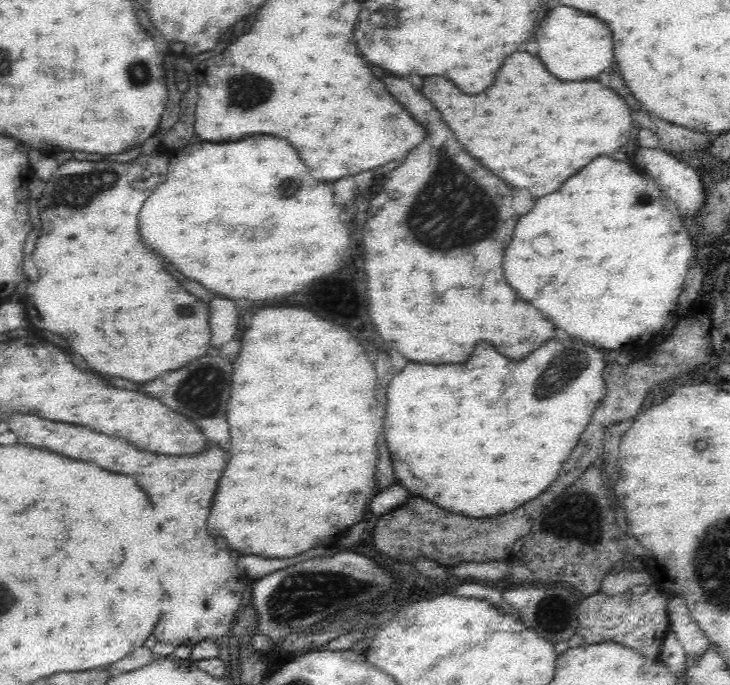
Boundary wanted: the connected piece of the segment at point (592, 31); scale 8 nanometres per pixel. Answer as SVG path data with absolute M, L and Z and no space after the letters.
M558 6L548 12L542 24L536 30L538 42L538 58L546 66L546 70L562 82L578 82L596 78L600 72L612 66L612 36L610 30L598 22L598 18L584 16L578 10L568 6Z

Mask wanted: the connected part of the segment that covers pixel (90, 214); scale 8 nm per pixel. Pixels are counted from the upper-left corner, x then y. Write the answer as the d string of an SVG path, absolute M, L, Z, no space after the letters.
M154 158L118 164L116 172L102 170L102 162L64 162L46 182L38 200L42 218L42 232L34 248L38 280L26 288L24 300L20 300L25 311L30 313L28 308L32 308L38 314L27 322L62 336L74 352L86 358L90 368L138 384L178 370L210 348L206 304L186 294L170 274L140 274L162 272L156 256L138 238L136 216L142 202L166 178L166 170L168 160Z

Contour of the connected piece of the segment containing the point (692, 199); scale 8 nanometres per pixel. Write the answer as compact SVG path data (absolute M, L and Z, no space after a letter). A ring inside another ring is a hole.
M660 147L640 148L629 161L656 180L659 187L667 194L667 197L674 202L683 220L696 220L700 216L700 210L706 204L706 189L702 185L698 170L691 168L684 161L678 161Z

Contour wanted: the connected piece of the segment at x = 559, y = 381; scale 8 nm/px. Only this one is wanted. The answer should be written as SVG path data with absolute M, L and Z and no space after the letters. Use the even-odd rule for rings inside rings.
M550 338L544 342L538 350L528 354L526 358L506 358L500 352L494 350L490 342L478 342L474 348L474 354L468 358L468 362L462 364L462 370L454 368L450 370L452 374L440 374L440 366L428 366L428 364L408 364L388 386L388 410L386 410L386 440L388 440L388 450L396 468L398 482L408 488L412 494L422 494L422 498L430 498L438 506L446 508L448 512L454 514L466 514L472 518L482 518L486 514L506 514L524 502L534 500L538 494L542 494L550 482L560 474L562 466L566 464L566 458L572 454L574 446L578 444L580 436L592 418L596 406L602 402L606 396L606 382L603 374L606 368L604 354L598 352L596 348L572 340L570 344L564 344L558 338Z

